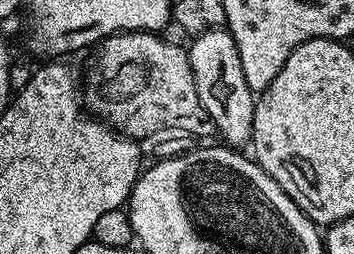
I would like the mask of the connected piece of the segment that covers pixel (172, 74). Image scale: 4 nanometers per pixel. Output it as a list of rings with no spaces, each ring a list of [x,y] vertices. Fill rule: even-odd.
[[[118,32],[109,35],[100,43],[99,49],[101,51],[97,54],[97,59],[93,62],[93,67],[89,70],[89,75],[84,75],[83,78],[83,102],[86,107],[94,115],[100,116],[102,119],[108,121],[109,125],[115,130],[121,131],[129,138],[134,140],[142,140],[141,138],[149,138],[152,134],[157,134],[160,130],[169,129],[169,132],[184,132],[186,135],[192,136],[197,140],[209,140],[215,134],[214,124],[211,116],[208,115],[207,110],[199,100],[199,94],[196,91],[195,80],[192,78],[192,68],[189,63],[188,53],[184,49],[180,50],[173,42],[168,42],[167,39],[161,38],[165,36],[158,36],[153,32]]]

